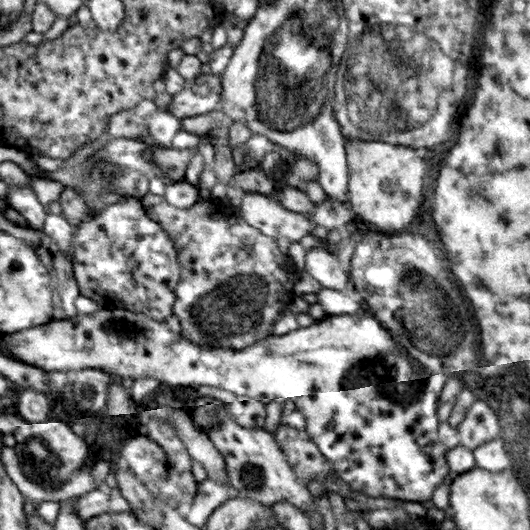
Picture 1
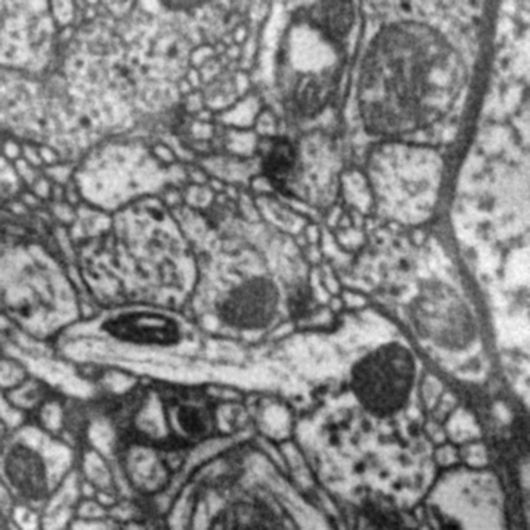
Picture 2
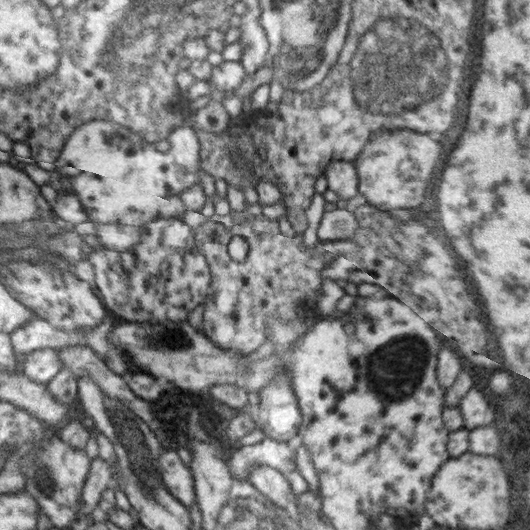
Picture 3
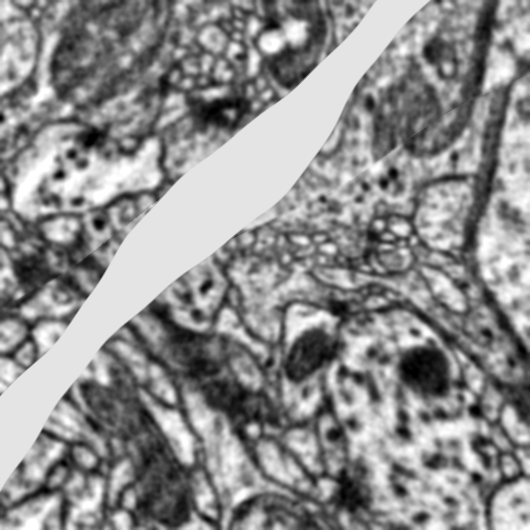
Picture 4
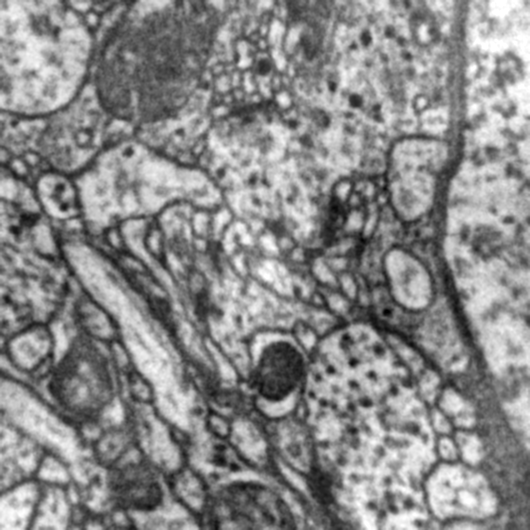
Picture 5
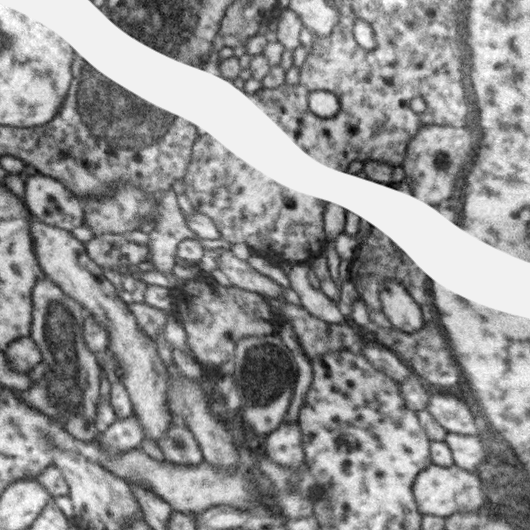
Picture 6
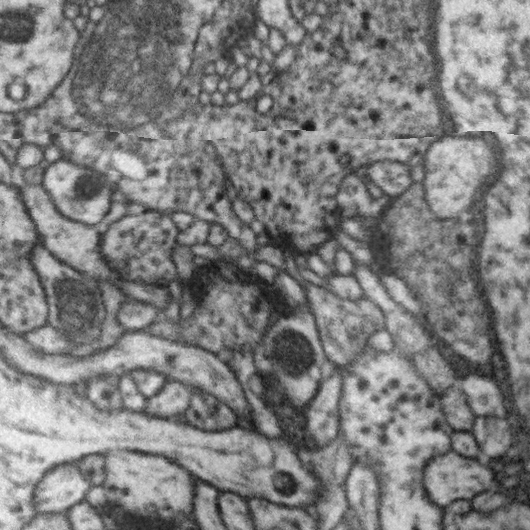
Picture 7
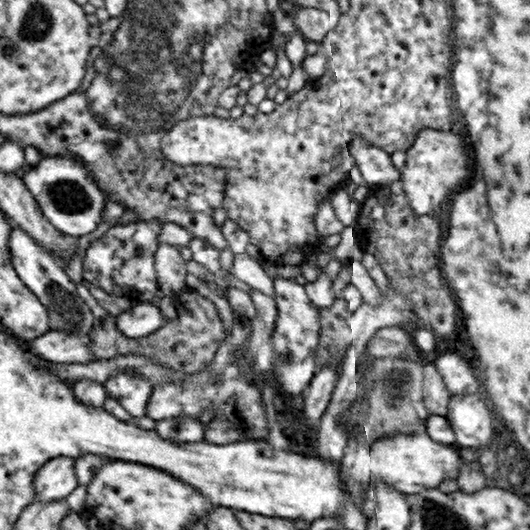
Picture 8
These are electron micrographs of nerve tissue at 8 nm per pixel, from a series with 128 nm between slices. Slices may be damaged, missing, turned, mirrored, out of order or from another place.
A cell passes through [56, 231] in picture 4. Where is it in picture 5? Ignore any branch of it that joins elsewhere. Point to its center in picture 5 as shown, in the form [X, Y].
[134, 231]

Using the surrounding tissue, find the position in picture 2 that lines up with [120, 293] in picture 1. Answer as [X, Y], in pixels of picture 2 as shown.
[137, 291]

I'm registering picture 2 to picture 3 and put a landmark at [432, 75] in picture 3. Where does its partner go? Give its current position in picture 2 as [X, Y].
[437, 84]

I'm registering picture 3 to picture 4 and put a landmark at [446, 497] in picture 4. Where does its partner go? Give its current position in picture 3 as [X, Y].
[392, 479]

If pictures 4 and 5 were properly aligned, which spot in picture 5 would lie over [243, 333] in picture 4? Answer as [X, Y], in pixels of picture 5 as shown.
[214, 345]

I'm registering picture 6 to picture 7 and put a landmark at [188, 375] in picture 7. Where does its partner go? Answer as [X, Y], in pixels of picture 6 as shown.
[159, 396]

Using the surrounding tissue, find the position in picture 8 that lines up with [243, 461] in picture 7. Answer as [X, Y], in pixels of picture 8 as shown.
[223, 471]

